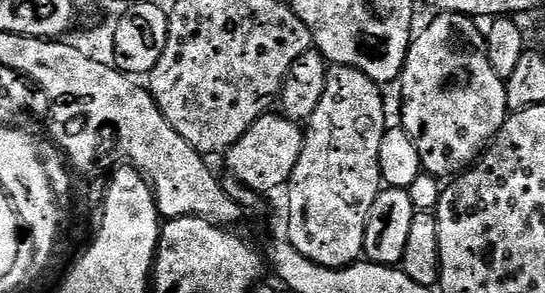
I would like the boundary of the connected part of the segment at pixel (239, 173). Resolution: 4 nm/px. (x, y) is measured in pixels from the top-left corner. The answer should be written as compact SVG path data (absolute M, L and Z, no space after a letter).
M266 114L234 142L226 153L228 159L227 171L238 178L250 190L271 194L275 188L283 189L288 179L294 174L294 166L304 149L304 128L295 120L288 119L283 114Z

